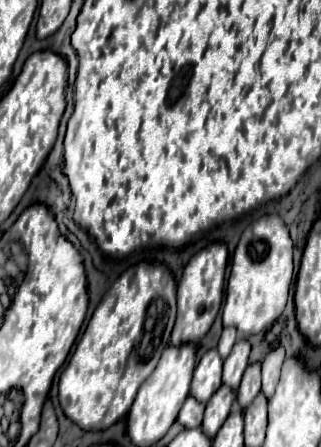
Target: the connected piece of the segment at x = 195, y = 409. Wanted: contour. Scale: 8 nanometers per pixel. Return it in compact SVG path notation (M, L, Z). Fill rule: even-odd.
M187 397L181 411L179 411L179 417L177 421L183 425L183 427L199 427L201 421L203 421L203 411L205 411L205 405L201 401L197 401L195 397Z

